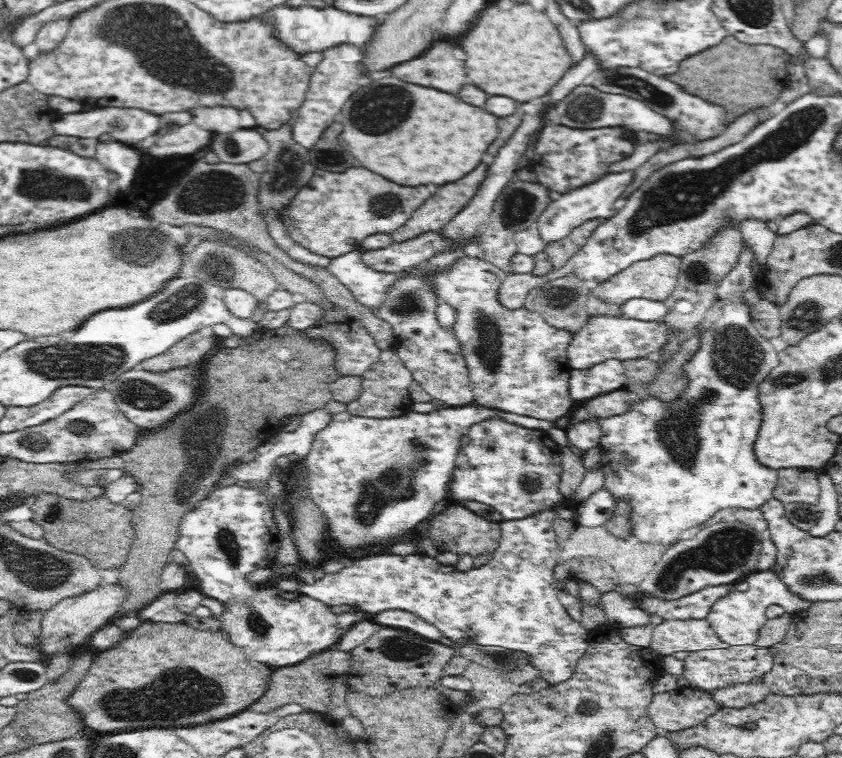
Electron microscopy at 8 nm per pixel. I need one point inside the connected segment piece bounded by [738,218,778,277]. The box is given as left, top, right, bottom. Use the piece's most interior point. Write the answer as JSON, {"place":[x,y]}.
{"place":[755,233]}

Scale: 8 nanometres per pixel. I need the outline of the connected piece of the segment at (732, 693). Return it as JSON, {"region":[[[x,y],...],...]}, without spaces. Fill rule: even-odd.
{"region":[[[752,682],[752,684],[732,684],[720,690],[710,691],[712,699],[720,708],[729,707],[742,709],[751,704],[764,701],[771,691],[762,683]]]}

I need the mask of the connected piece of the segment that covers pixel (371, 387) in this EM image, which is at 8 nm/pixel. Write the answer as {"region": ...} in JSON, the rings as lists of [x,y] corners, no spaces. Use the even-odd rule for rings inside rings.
{"region":[[[394,348],[381,351],[379,359],[373,365],[370,365],[368,370],[363,372],[360,377],[362,381],[360,396],[346,404],[347,411],[350,414],[366,418],[394,418],[410,411],[414,404],[409,393],[409,386],[413,377]]]}

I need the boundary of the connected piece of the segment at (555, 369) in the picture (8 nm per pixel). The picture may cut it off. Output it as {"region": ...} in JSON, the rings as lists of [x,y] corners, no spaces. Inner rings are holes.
{"region":[[[470,256],[458,259],[458,262],[456,262],[450,270],[432,272],[432,274],[428,274],[428,276],[426,276],[428,283],[433,286],[433,292],[435,292],[435,295],[438,296],[438,300],[440,300],[440,302],[444,302],[444,304],[450,304],[450,306],[458,312],[458,314],[456,314],[456,324],[452,326],[452,330],[454,330],[454,337],[456,337],[456,341],[460,342],[461,354],[463,355],[465,366],[467,366],[469,374],[469,387],[472,389],[473,397],[475,398],[474,404],[501,410],[503,412],[519,414],[520,416],[529,416],[530,418],[537,418],[538,420],[555,422],[559,418],[570,414],[570,410],[574,408],[575,400],[570,396],[569,392],[569,378],[572,368],[567,363],[566,352],[566,350],[568,350],[568,346],[570,346],[570,342],[572,342],[572,338],[574,338],[574,335],[572,335],[572,332],[550,326],[550,324],[543,319],[543,316],[537,310],[528,311],[523,307],[512,310],[504,307],[504,305],[498,301],[498,290],[500,290],[502,282],[504,282],[506,278],[506,273],[502,273],[500,268],[485,262],[485,260],[480,260],[478,257]]]}

